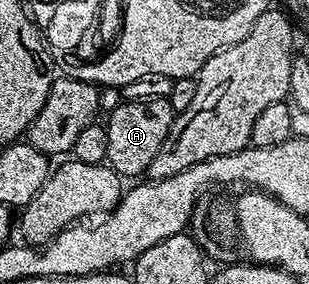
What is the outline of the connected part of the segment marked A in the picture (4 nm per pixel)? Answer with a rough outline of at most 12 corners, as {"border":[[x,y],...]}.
{"border":[[170,100],[119,103],[106,164],[142,178],[176,116]]}

